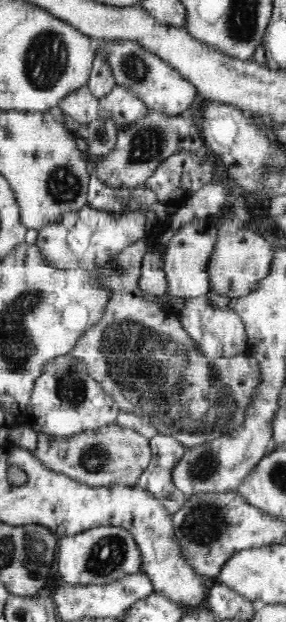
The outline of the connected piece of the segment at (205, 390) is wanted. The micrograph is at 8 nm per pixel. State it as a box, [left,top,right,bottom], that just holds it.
[69,239,238,450]

